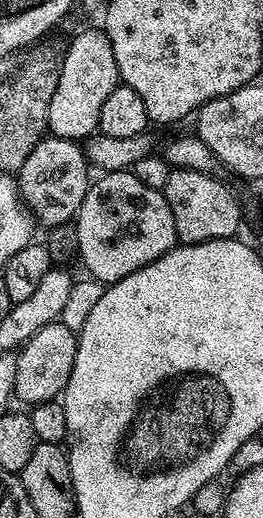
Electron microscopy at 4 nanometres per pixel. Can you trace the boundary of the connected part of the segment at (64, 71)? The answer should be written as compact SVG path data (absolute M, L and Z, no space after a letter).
M102 28L87 29L67 45L67 54L59 65L57 91L49 103L47 128L56 137L82 142L98 130L101 103L121 84L117 59L113 59L113 43Z

